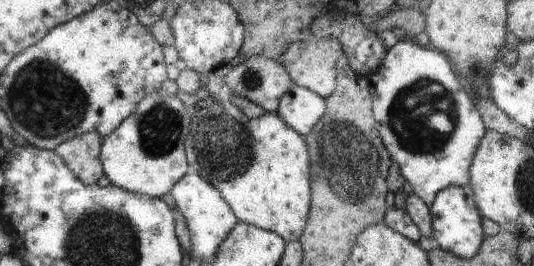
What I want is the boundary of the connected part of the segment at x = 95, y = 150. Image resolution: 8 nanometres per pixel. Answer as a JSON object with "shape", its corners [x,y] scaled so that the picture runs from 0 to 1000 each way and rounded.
{"shape":[[[176,492],[114,541],[105,571],[157,692],[182,695],[199,658],[199,624],[191,609],[195,541],[197,515]]]}

